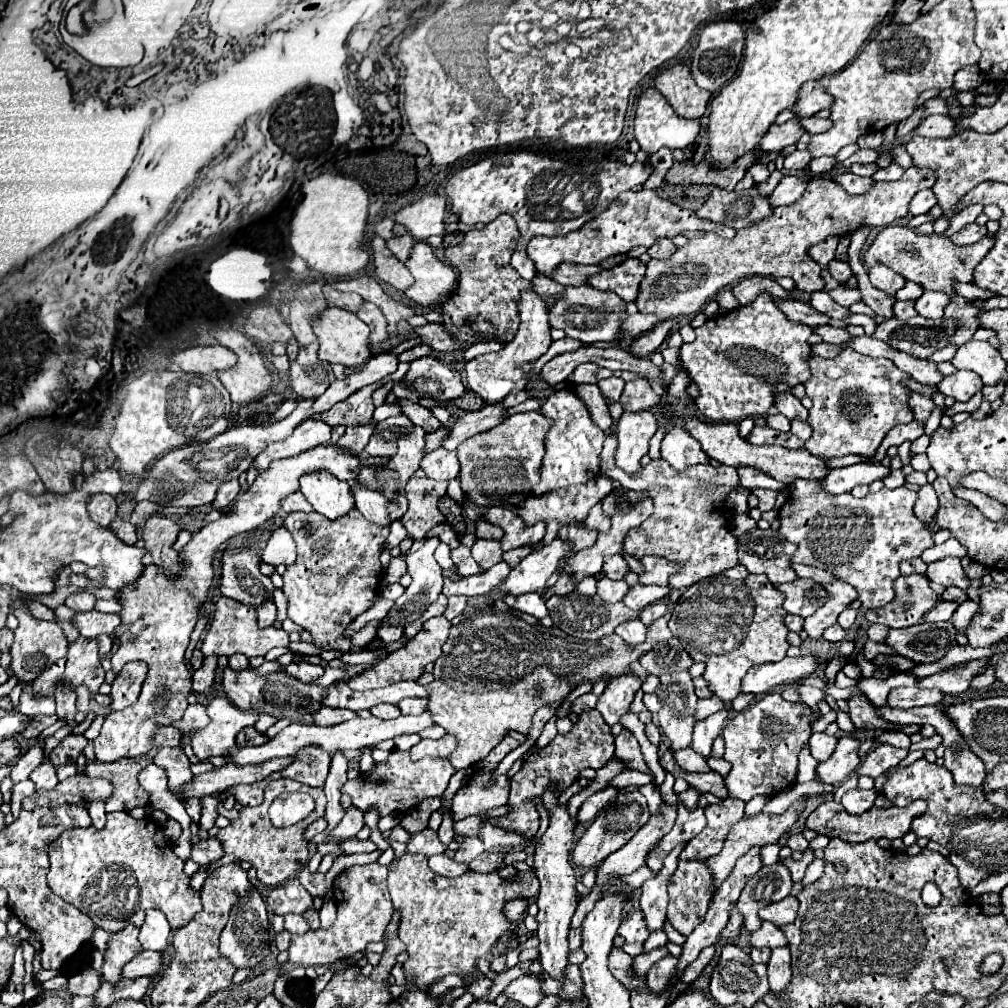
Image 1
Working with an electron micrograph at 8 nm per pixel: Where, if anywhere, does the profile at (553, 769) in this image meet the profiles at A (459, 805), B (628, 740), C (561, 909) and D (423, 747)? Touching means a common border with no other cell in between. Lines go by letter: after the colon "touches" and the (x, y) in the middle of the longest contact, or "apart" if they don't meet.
A: touches (508, 792)
B: touches (614, 746)
C: touches (545, 790)
D: apart

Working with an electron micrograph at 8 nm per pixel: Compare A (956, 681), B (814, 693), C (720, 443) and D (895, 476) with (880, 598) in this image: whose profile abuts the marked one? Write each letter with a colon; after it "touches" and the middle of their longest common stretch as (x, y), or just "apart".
A: apart
B: apart
C: touches (806, 479)
D: touches (894, 488)

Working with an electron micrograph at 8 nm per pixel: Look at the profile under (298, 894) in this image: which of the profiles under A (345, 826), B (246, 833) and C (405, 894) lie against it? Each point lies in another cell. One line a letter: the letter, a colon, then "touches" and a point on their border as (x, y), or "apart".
A: apart
B: touches (282, 882)
C: apart

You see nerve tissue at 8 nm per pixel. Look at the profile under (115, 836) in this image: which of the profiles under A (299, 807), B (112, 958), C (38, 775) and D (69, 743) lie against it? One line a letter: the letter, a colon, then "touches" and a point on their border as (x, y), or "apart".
A: apart
B: touches (125, 927)
C: apart
D: apart

